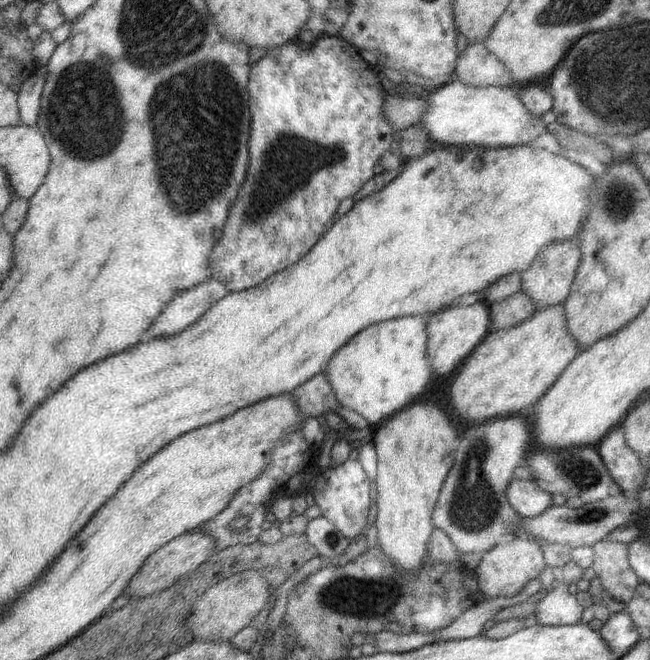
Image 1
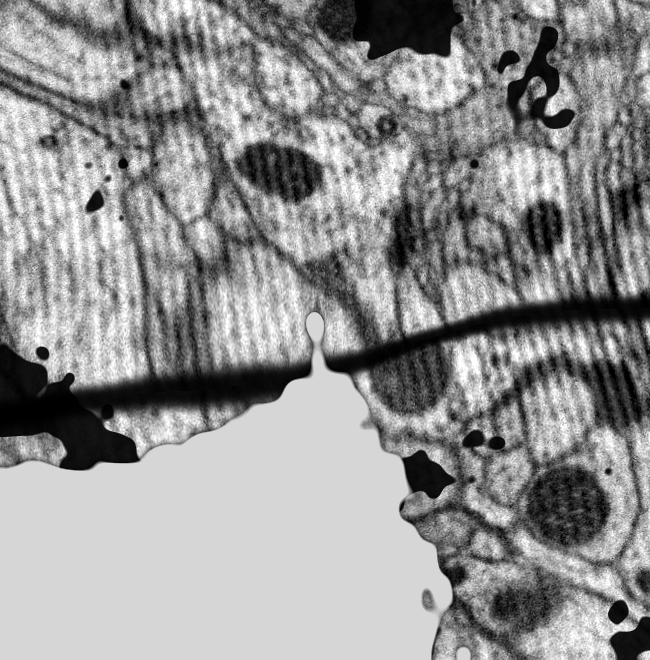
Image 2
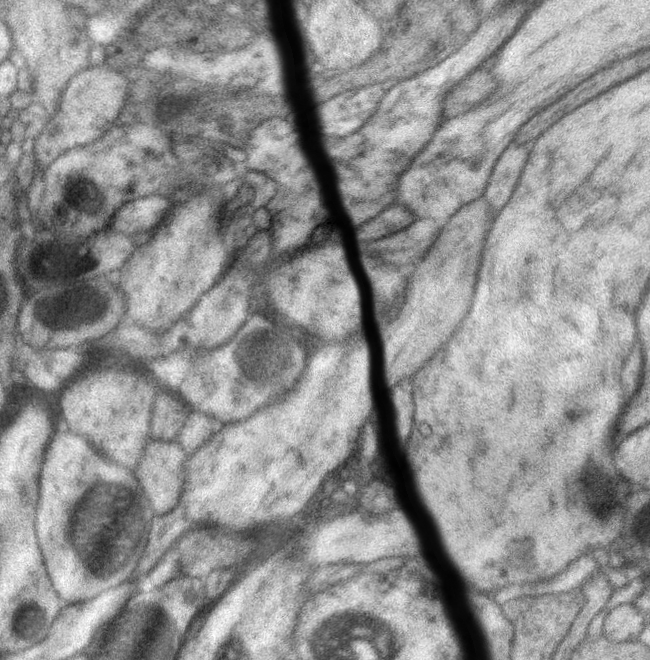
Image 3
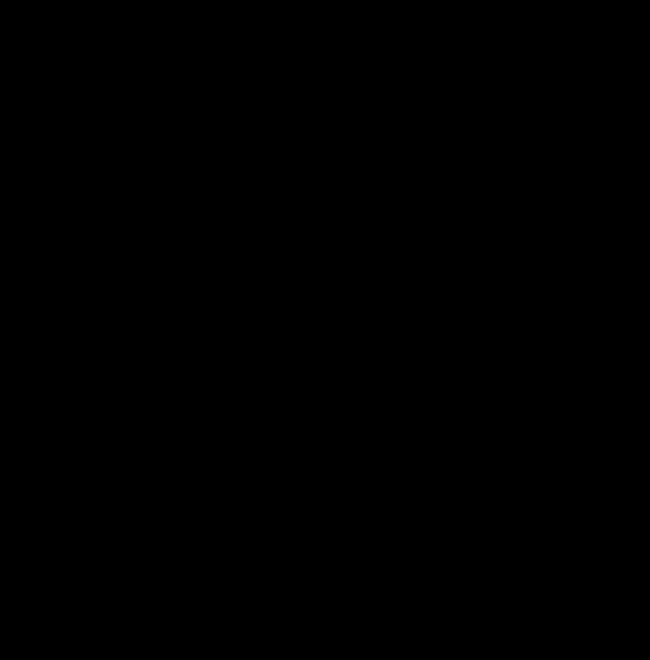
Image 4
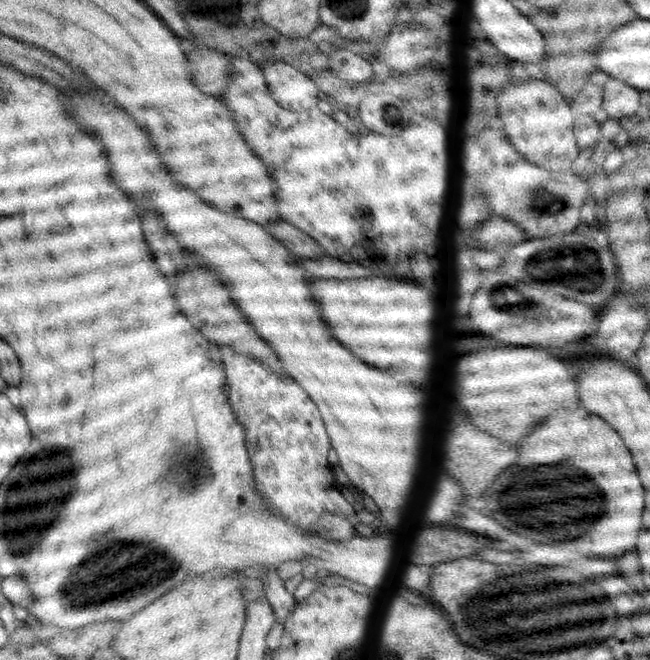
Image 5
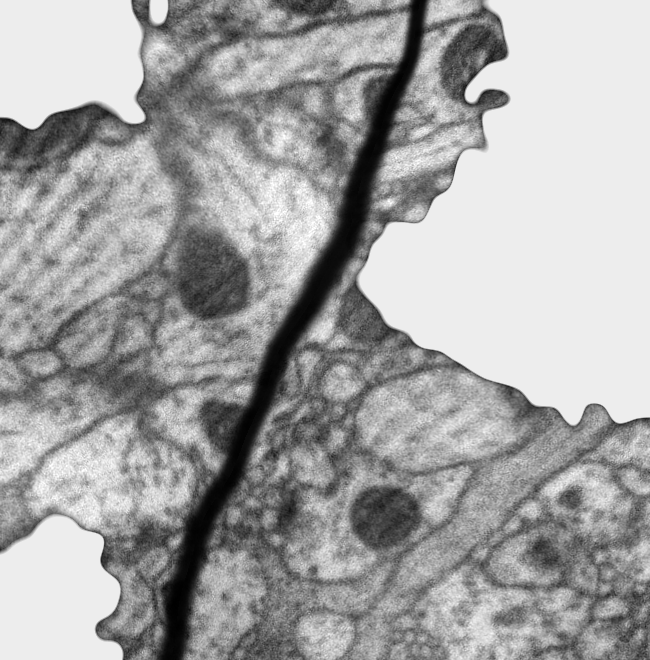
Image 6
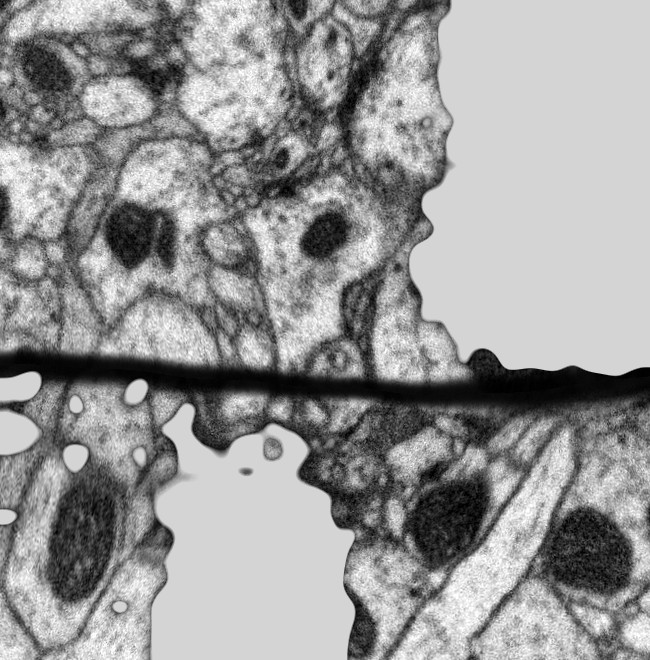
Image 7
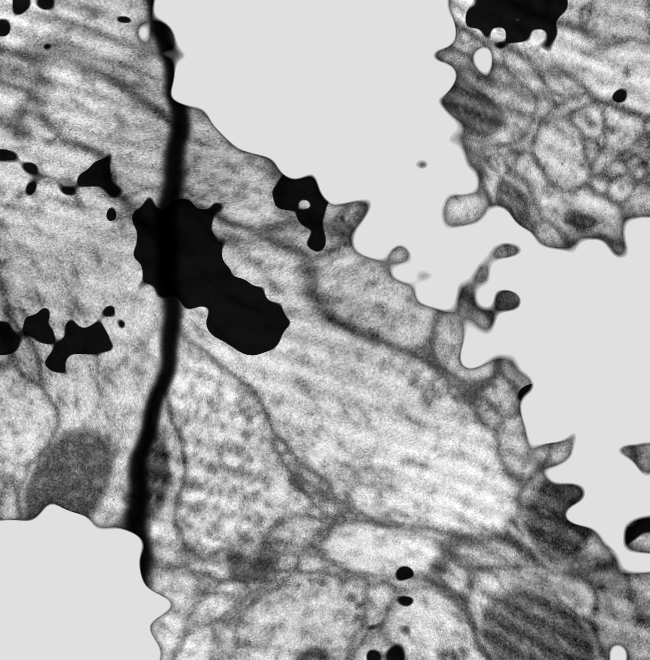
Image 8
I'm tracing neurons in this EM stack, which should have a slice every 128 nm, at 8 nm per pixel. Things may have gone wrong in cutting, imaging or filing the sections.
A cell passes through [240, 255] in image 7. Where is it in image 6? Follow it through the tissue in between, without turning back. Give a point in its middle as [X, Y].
[311, 463]

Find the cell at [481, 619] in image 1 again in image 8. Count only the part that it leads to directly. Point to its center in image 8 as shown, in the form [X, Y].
[524, 72]

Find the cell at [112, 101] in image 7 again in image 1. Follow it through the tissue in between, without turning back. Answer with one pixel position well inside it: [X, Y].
[503, 570]

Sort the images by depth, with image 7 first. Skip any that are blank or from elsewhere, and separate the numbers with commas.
7, 6, 2, 3, 5, 8, 1

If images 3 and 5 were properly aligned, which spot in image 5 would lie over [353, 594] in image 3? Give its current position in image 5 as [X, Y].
[350, 607]

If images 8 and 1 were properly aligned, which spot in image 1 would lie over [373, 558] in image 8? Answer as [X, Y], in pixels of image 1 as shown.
[450, 104]

